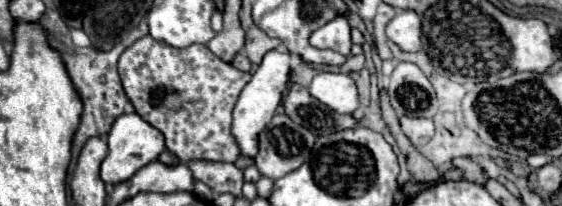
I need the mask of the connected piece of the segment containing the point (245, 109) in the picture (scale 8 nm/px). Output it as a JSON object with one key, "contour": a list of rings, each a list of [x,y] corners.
{"contour":[[[273,49],[263,57],[259,69],[253,73],[253,79],[241,91],[233,111],[233,137],[237,145],[241,147],[243,155],[249,155],[249,157],[257,155],[257,135],[275,115],[275,109],[283,99],[283,93],[287,89],[287,83],[291,81],[291,75],[293,75],[291,53],[285,49]]]}

